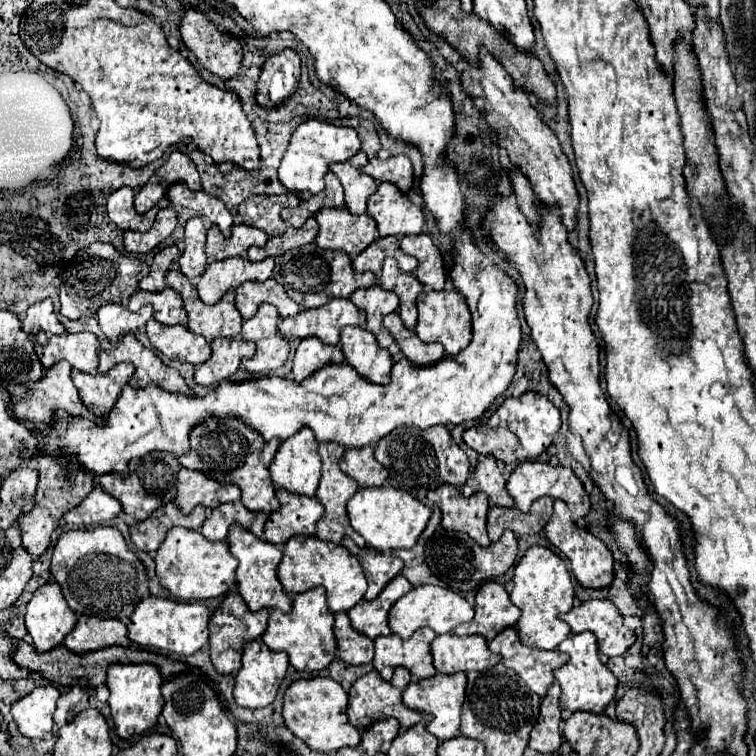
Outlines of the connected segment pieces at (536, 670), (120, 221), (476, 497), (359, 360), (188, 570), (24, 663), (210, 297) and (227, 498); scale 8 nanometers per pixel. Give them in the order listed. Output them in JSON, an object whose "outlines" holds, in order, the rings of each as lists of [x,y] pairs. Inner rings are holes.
{"outlines":[[[[505,628],[489,642],[489,650],[501,656],[501,662],[507,668],[513,668],[525,684],[541,698],[547,694],[553,684],[553,670],[567,662],[567,654],[559,650],[537,650],[519,642],[515,628]]],[[[123,186],[119,190],[115,190],[109,198],[107,198],[107,212],[109,218],[121,228],[121,230],[139,230],[139,232],[147,232],[151,230],[155,216],[159,212],[159,208],[151,208],[147,214],[137,214],[133,208],[133,188]]],[[[441,484],[431,490],[427,498],[441,508],[441,524],[445,530],[465,532],[481,546],[491,544],[487,538],[489,498],[485,498],[485,494],[477,492],[471,498],[465,498],[455,486]]],[[[345,326],[341,330],[341,350],[363,378],[375,384],[389,384],[393,360],[385,348],[379,348],[373,332],[363,328]]],[[[185,528],[169,530],[169,538],[165,538],[165,542],[161,544],[161,550],[157,550],[155,564],[157,564],[157,576],[161,584],[177,600],[183,600],[183,602],[221,596],[235,584],[237,560],[231,558],[229,544],[209,542],[197,530],[185,530]]],[[[25,640],[15,642],[13,662],[17,662],[19,668],[31,670],[33,674],[41,674],[41,678],[45,678],[49,682],[55,682],[55,684],[61,684],[61,686],[73,686],[75,684],[75,686],[83,686],[83,688],[95,688],[95,686],[103,684],[103,674],[107,672],[109,664],[115,664],[115,662],[125,662],[125,664],[129,664],[129,662],[151,662],[159,668],[163,678],[169,678],[173,674],[179,674],[179,672],[187,670],[187,666],[183,662],[161,656],[161,654],[155,654],[155,652],[149,652],[149,650],[143,650],[143,648],[111,646],[111,648],[103,648],[103,650],[95,650],[95,652],[87,652],[87,654],[75,654],[65,646],[57,646],[49,652],[45,652],[45,654],[39,654],[33,648],[33,644],[27,644]]],[[[229,258],[225,262],[211,262],[197,278],[199,298],[205,304],[215,304],[227,290],[235,290],[243,282],[265,282],[273,274],[273,258],[263,262],[249,262],[247,258]]],[[[181,468],[177,474],[177,506],[183,514],[189,514],[197,504],[207,508],[217,508],[225,502],[235,502],[241,498],[241,490],[233,484],[221,484],[201,470]]]]}

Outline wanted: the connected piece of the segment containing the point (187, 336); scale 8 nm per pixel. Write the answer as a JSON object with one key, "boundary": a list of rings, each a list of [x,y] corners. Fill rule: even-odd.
{"boundary":[[[151,318],[147,322],[147,336],[161,354],[177,362],[189,362],[193,366],[211,358],[211,346],[203,336],[189,332],[187,326],[165,326]]]}

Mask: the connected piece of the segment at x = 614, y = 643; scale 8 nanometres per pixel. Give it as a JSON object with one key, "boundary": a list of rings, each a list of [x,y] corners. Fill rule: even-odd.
{"boundary":[[[587,600],[561,616],[573,634],[593,632],[599,652],[605,656],[621,656],[635,642],[635,634],[623,624],[621,612],[609,600]]]}

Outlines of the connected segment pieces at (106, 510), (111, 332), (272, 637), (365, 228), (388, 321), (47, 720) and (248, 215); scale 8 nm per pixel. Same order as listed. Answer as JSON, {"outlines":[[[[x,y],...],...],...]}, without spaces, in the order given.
{"outlines":[[[[95,486],[93,492],[89,494],[89,498],[85,498],[85,502],[81,502],[81,506],[77,506],[69,514],[65,514],[65,520],[69,524],[73,522],[73,524],[83,524],[85,528],[89,528],[89,526],[113,520],[119,512],[121,512],[121,502],[117,502],[117,498],[113,498],[111,494],[101,490],[101,486]]],[[[117,304],[101,306],[97,316],[99,316],[99,326],[111,344],[117,344],[121,336],[139,330],[147,320],[143,312],[131,312],[125,306],[117,306]]],[[[317,586],[317,588],[311,588],[309,592],[297,594],[293,600],[293,610],[289,614],[281,610],[271,610],[269,624],[261,640],[271,650],[287,652],[291,666],[295,666],[295,670],[299,672],[325,670],[337,654],[335,636],[333,636],[333,612],[327,606],[325,588]]],[[[321,208],[315,214],[319,224],[317,246],[329,250],[343,250],[351,258],[363,252],[375,238],[377,226],[369,214],[349,214],[347,208]]],[[[393,312],[389,316],[385,316],[383,320],[385,328],[393,334],[395,342],[401,346],[401,352],[417,366],[431,366],[435,362],[439,362],[445,356],[445,350],[441,344],[433,342],[433,344],[425,344],[417,338],[415,332],[407,330],[399,318],[399,312]]],[[[55,686],[35,688],[31,694],[13,704],[13,720],[19,732],[31,740],[51,740],[53,738],[53,712],[59,698]]],[[[253,196],[241,202],[239,206],[239,216],[247,226],[265,230],[269,236],[281,236],[285,232],[285,222],[281,220],[281,210],[283,210],[283,200],[281,196]]]]}

